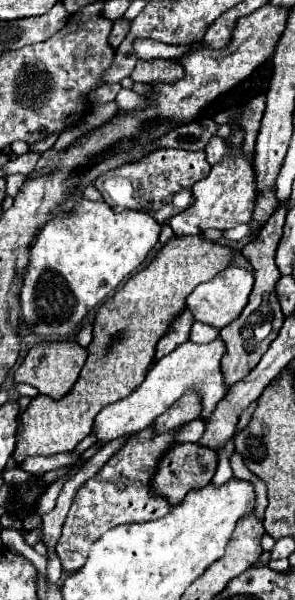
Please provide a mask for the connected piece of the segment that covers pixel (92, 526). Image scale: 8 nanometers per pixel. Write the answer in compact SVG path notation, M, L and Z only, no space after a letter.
M151 430L139 432L135 438L125 442L125 446L117 454L113 454L113 458L89 482L85 482L77 490L67 520L63 524L61 542L57 542L57 556L63 570L77 572L87 562L91 544L101 538L109 528L119 524L157 520L171 510L171 504L167 504L165 498L149 492L149 480L155 472L159 458L169 446L175 444L173 436L175 430L165 436L155 436Z

